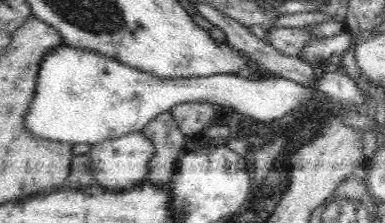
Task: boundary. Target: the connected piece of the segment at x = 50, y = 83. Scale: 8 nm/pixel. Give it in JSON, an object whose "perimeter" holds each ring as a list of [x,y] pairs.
{"perimeter":[[[67,44],[58,45],[43,56],[41,69],[37,74],[37,85],[34,98],[31,100],[24,115],[25,129],[33,136],[50,141],[67,142],[71,144],[94,144],[115,139],[134,131],[142,131],[146,123],[155,119],[163,112],[169,112],[175,104],[203,102],[216,105],[223,111],[235,111],[237,114],[249,115],[260,122],[271,122],[279,119],[295,108],[307,104],[320,104],[329,98],[323,96],[312,86],[285,78],[267,78],[249,80],[238,74],[219,73],[199,78],[164,78],[128,67],[115,59],[93,50],[75,48]]]}

